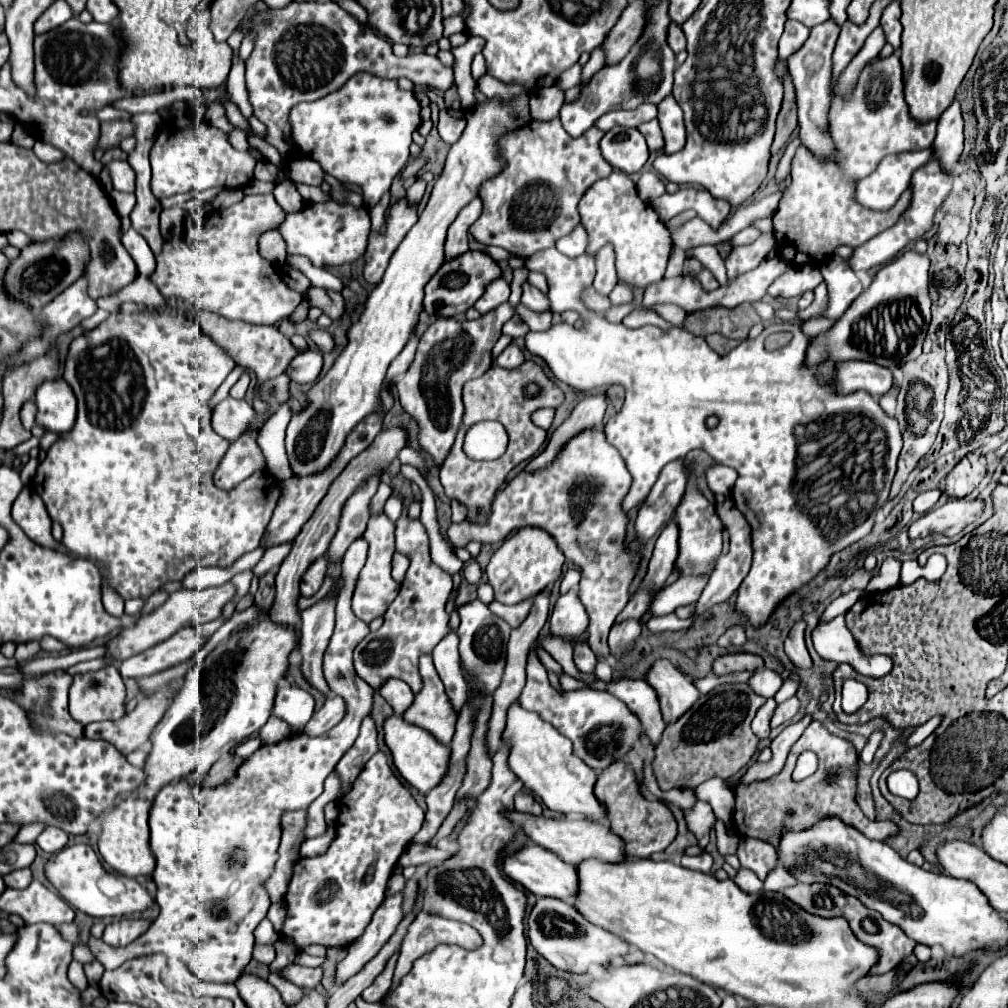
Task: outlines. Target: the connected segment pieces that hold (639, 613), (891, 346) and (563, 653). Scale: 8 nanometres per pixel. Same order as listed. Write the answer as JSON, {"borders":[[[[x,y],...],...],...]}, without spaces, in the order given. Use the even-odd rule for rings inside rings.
{"borders":[[[[640,590],[638,594],[634,594],[634,596],[630,598],[630,602],[628,602],[626,608],[624,608],[624,612],[618,614],[618,620],[616,620],[616,622],[630,620],[630,618],[640,620],[640,618],[644,616],[648,604],[650,604],[650,592],[648,592],[648,590]]],[[[908,250],[882,266],[872,284],[850,304],[848,312],[826,334],[812,338],[808,364],[816,364],[824,356],[836,362],[868,360],[886,368],[916,360],[922,354],[922,344],[930,326],[932,300],[928,294],[928,264],[926,256]]],[[[550,635],[540,638],[538,642],[539,646],[543,646],[543,649],[562,666],[564,672],[568,675],[589,685],[597,679],[595,674],[583,674],[577,670],[573,662],[573,647],[571,644]]]]}

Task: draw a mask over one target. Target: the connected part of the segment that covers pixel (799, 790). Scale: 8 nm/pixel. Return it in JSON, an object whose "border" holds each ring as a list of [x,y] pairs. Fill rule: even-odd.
{"border":[[[812,722],[804,730],[800,740],[792,746],[786,766],[780,774],[776,774],[764,782],[736,786],[736,790],[734,790],[736,810],[732,816],[732,824],[744,838],[758,838],[758,840],[764,840],[764,842],[772,844],[774,848],[778,848],[778,840],[782,840],[782,836],[786,832],[800,832],[802,828],[812,828],[814,824],[818,824],[818,820],[822,820],[826,816],[834,816],[834,818],[842,820],[844,824],[854,826],[866,838],[886,842],[890,836],[896,836],[900,830],[890,820],[880,820],[880,822],[868,820],[862,814],[862,810],[856,806],[856,800],[854,800],[856,768],[858,768],[856,760],[858,760],[858,754],[850,742],[828,734],[828,730],[822,724]],[[804,750],[814,750],[818,754],[820,764],[818,764],[818,770],[810,778],[806,778],[802,782],[794,782],[790,778],[790,774],[796,766],[798,754],[802,754]]]}

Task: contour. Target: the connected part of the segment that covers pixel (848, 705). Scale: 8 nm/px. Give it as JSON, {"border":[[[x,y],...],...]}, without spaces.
{"border":[[[846,680],[842,688],[842,710],[846,714],[858,712],[868,700],[868,688],[858,680]]]}

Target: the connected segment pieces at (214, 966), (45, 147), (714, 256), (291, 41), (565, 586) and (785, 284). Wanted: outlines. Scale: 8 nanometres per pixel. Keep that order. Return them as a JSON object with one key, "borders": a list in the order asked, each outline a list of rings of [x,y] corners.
{"borders":[[[[360,536],[358,540],[354,540],[354,544],[350,544],[350,548],[342,558],[344,588],[336,604],[336,628],[324,654],[324,678],[334,694],[348,700],[346,718],[330,732],[326,732],[326,736],[312,738],[312,736],[306,736],[304,732],[296,732],[278,744],[260,746],[252,756],[248,756],[238,766],[234,776],[230,776],[220,786],[198,788],[190,780],[182,780],[162,788],[162,792],[154,798],[150,808],[150,848],[156,856],[156,870],[152,876],[158,886],[156,902],[160,906],[160,916],[152,922],[148,932],[144,932],[140,938],[136,938],[132,944],[124,948],[112,948],[102,940],[90,938],[90,948],[94,948],[92,954],[98,956],[98,960],[104,964],[106,970],[116,970],[122,966],[122,962],[130,958],[160,952],[170,958],[180,958],[182,962],[188,964],[188,968],[198,978],[206,982],[236,982],[236,978],[250,962],[252,946],[254,946],[254,930],[266,918],[270,908],[270,896],[264,884],[270,878],[270,872],[274,872],[274,864],[278,860],[282,816],[288,810],[306,810],[322,794],[324,780],[328,778],[330,772],[334,772],[338,760],[348,752],[348,748],[352,748],[354,740],[358,738],[360,722],[364,716],[370,714],[374,704],[374,688],[370,688],[370,684],[366,684],[354,672],[354,664],[352,664],[354,648],[370,632],[368,624],[364,620],[358,620],[350,610],[354,584],[366,562],[366,552],[368,552],[368,544],[364,536]]],[[[38,140],[32,150],[34,150],[34,154],[36,154],[40,160],[44,160],[44,162],[60,162],[60,160],[64,158],[64,152],[62,152],[62,150],[58,150],[58,148],[52,146],[52,144],[44,144],[42,140]]],[[[696,246],[696,248],[692,248],[692,252],[688,252],[688,256],[698,258],[704,264],[704,268],[714,274],[714,278],[716,278],[720,286],[726,285],[728,278],[726,278],[724,260],[720,258],[716,246]]],[[[290,2],[284,8],[256,12],[250,22],[254,50],[246,60],[246,90],[254,116],[266,126],[264,140],[274,146],[284,164],[300,156],[290,132],[290,108],[306,100],[318,100],[346,84],[356,72],[370,72],[380,78],[408,78],[446,92],[454,84],[452,68],[426,52],[398,58],[392,46],[372,28],[364,28],[354,16],[334,2]]],[[[570,568],[570,570],[564,574],[564,578],[562,578],[560,592],[564,594],[566,590],[570,590],[570,588],[576,588],[576,586],[578,586],[578,582],[580,582],[580,578],[582,578],[580,570],[578,570],[578,568]]],[[[794,266],[768,288],[768,294],[774,298],[778,298],[778,296],[794,298],[794,296],[802,296],[808,290],[814,290],[820,282],[822,282],[820,268]]]]}

